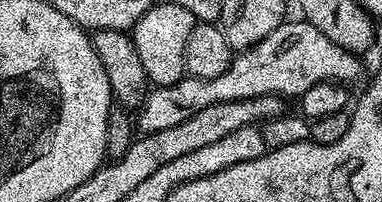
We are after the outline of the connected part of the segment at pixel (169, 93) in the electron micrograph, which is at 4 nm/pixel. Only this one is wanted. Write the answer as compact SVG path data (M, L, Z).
M288 19L277 29L270 31L266 39L249 49L239 50L233 56L230 67L222 71L222 75L214 79L198 79L186 75L173 85L155 86L138 110L138 129L141 134L165 131L219 101L241 101L262 95L299 99L316 84L358 80L360 61L357 54L330 43L330 39L326 39L326 35L322 35L322 31L318 31L318 27L314 27L309 21Z

